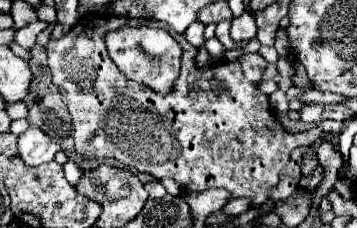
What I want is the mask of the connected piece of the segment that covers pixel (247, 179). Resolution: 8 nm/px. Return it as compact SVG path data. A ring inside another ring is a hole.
M82 16L72 30L60 38L50 40L46 46L48 52L48 68L52 72L52 82L60 88L64 102L72 116L76 152L84 156L110 156L122 166L136 168L138 172L146 172L154 178L172 178L176 184L188 192L204 192L206 188L224 188L232 198L248 198L252 206L262 204L270 198L270 192L280 182L282 168L290 162L290 154L300 146L310 146L314 140L322 138L320 128L312 128L308 132L290 134L282 128L278 120L274 120L268 96L264 96L254 82L242 76L242 68L238 62L216 64L208 68L196 68L194 56L196 48L172 28L168 30L178 44L182 46L182 66L180 76L174 82L174 90L170 94L154 92L144 84L136 84L128 80L118 66L108 58L108 50L104 44L104 36L110 30L124 28L128 24L142 24L150 20L142 18L116 18L116 16ZM94 134L94 140L88 144L86 138Z

